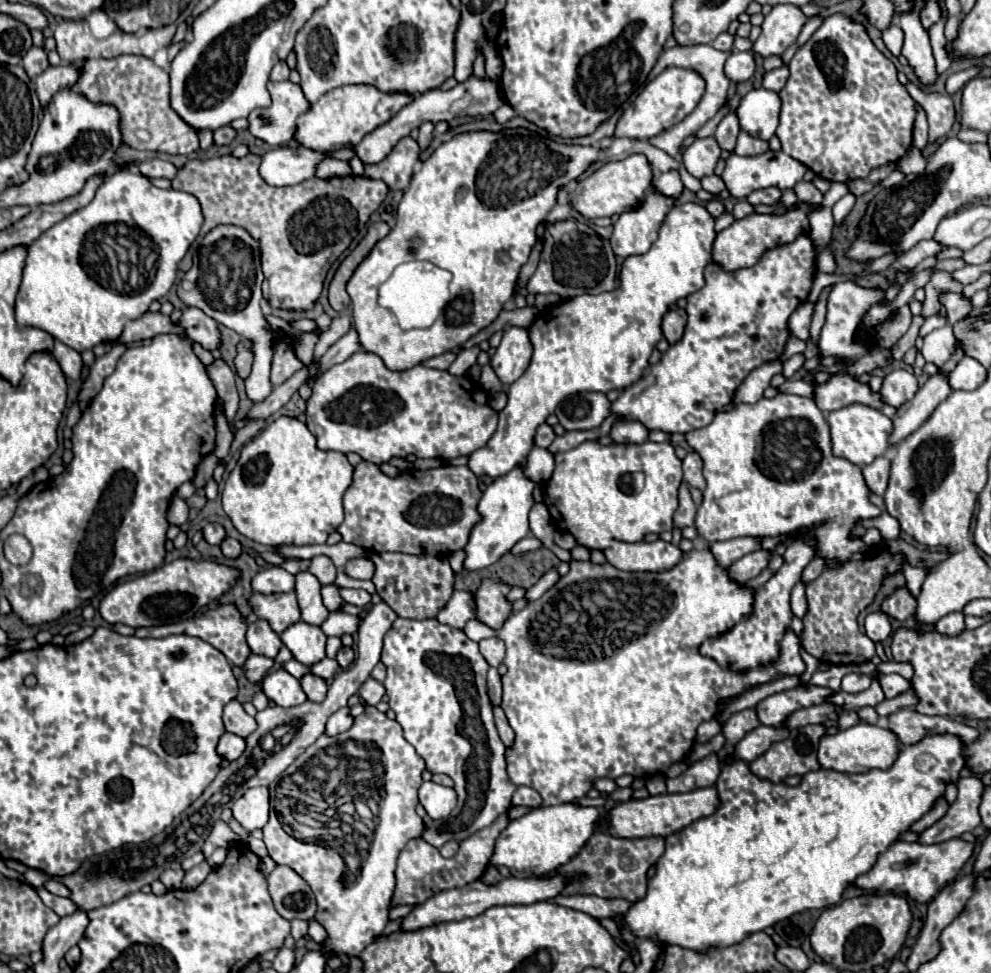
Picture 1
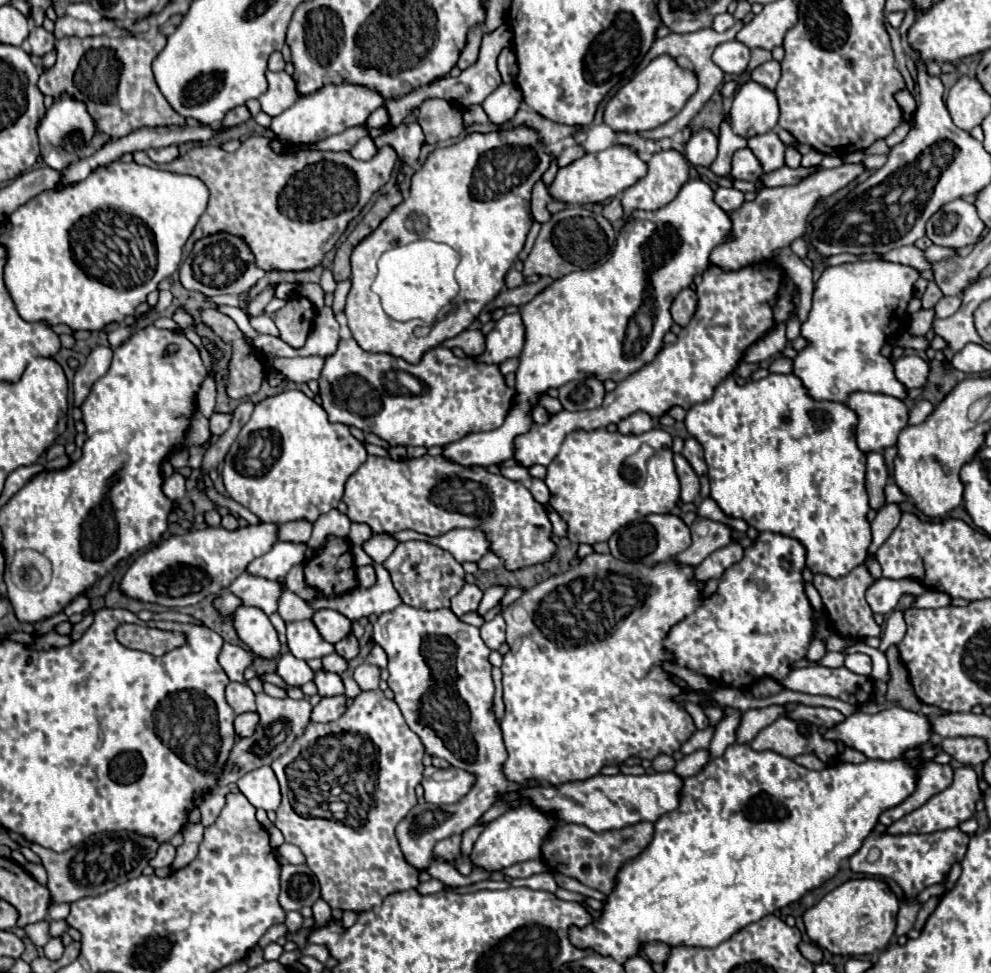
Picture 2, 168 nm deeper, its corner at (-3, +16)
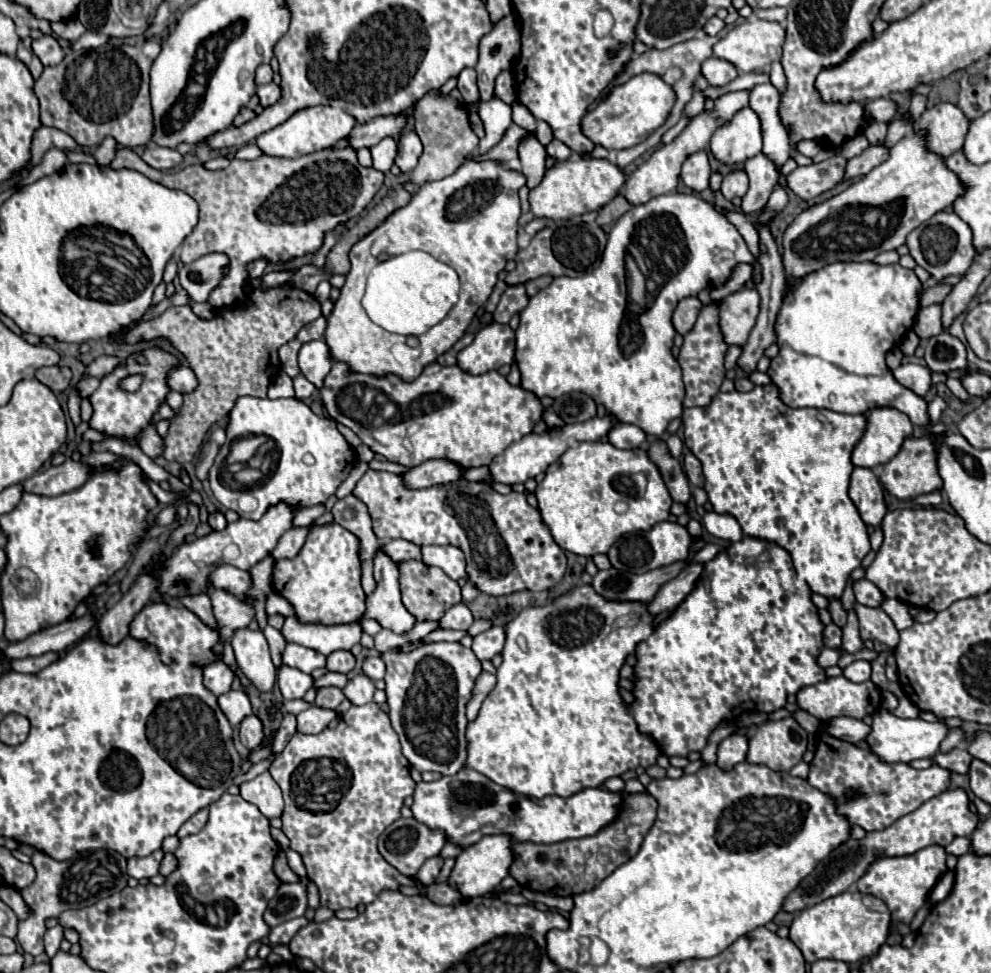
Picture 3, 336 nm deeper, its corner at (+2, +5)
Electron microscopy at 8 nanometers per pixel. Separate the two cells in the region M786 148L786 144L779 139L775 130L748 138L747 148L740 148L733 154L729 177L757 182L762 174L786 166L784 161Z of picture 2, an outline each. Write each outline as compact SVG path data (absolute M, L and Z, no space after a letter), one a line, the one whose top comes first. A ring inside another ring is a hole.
M775 130L748 138L747 147L759 160L765 174L786 166L784 154L787 146L779 139Z
M740 148L732 157L731 174L729 177L747 182L757 182L761 179L763 167L750 148Z

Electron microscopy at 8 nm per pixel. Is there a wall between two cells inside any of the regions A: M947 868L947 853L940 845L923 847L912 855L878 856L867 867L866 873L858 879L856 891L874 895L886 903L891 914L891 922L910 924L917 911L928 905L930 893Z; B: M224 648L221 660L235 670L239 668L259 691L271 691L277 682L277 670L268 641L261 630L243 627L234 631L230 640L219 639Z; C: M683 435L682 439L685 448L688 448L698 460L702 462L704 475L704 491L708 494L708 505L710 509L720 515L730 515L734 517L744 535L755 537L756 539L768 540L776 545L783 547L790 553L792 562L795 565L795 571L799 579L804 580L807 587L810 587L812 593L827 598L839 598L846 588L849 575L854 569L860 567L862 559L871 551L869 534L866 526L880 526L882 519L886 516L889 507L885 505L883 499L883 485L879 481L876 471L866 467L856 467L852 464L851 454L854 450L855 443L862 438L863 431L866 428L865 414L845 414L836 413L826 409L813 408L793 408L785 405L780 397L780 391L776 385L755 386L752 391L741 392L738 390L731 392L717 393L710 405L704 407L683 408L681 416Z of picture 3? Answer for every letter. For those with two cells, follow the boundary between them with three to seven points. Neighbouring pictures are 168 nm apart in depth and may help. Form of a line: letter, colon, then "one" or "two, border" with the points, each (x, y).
A: one
B: two, border (229, 640), (233, 654), (237, 667)
C: two, border (854, 466), (850, 474), (848, 495), (861, 520), (866, 525)

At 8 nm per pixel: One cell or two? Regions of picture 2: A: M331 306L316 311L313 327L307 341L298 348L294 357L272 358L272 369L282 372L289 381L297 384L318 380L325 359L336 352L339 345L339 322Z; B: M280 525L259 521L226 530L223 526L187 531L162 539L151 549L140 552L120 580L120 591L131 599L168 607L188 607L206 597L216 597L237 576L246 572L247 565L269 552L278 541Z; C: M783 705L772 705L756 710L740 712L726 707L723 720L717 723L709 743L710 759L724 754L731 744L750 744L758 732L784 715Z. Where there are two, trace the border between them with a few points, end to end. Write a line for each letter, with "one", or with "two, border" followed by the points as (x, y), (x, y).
A: two, border (296, 355), (321, 355), (326, 358)
B: one
C: two, border (740, 712), (738, 725), (734, 732), (736, 742)

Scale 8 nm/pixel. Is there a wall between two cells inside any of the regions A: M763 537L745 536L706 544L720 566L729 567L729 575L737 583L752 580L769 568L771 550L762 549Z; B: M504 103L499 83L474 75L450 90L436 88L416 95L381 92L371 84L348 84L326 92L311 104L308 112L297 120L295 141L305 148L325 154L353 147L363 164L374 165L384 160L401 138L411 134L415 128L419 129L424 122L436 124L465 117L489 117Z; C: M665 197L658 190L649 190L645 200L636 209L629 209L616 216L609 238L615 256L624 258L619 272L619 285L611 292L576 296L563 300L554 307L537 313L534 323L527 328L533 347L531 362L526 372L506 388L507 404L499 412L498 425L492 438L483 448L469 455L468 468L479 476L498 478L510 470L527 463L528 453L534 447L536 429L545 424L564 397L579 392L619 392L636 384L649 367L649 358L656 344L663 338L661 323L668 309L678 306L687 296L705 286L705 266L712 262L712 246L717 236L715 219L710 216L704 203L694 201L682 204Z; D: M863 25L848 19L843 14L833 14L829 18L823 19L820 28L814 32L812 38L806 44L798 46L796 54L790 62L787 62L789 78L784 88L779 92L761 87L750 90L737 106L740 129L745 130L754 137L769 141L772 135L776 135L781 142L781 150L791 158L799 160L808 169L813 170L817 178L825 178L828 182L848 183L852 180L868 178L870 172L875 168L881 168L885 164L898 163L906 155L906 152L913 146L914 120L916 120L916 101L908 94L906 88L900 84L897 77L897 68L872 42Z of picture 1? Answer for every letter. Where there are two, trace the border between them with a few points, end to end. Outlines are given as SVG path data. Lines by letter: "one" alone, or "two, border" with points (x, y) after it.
A: two, border (761, 549), (749, 551), (729, 567)
B: two, border (414, 95), (390, 119), (372, 129), (353, 147)
C: two, border (675, 201), (663, 217), (651, 246), (639, 255), (630, 255), (624, 258)
D: two, border (779, 92), (780, 111), (775, 134)

